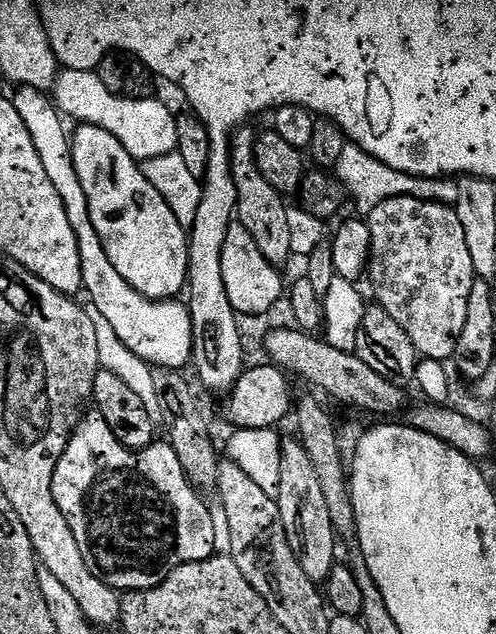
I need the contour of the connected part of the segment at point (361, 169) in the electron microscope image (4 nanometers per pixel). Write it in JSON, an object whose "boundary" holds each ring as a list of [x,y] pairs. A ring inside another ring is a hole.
{"boundary":[[[348,142],[341,150],[341,158],[333,169],[333,175],[343,185],[346,195],[355,203],[356,213],[370,214],[374,208],[381,206],[389,198],[417,198],[418,200],[431,200],[434,204],[454,206],[457,202],[459,180],[455,178],[440,178],[430,180],[420,176],[409,176],[377,162],[369,154],[365,154],[356,146]]]}

